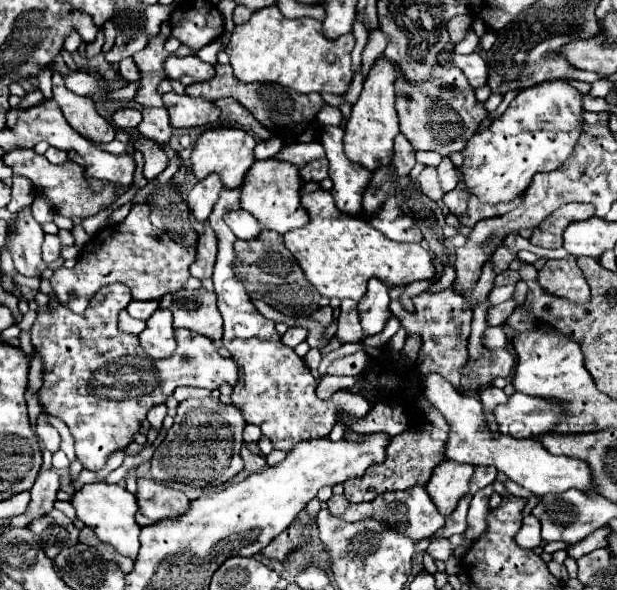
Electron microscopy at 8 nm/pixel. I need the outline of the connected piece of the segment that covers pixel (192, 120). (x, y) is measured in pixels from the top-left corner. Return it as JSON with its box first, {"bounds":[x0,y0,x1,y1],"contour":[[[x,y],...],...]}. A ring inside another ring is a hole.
{"bounds":[164,91,220,129],"contour":[[[172,91],[164,95],[164,105],[170,113],[170,125],[176,129],[212,125],[220,117],[218,107],[214,107],[204,97],[188,97]]]}

